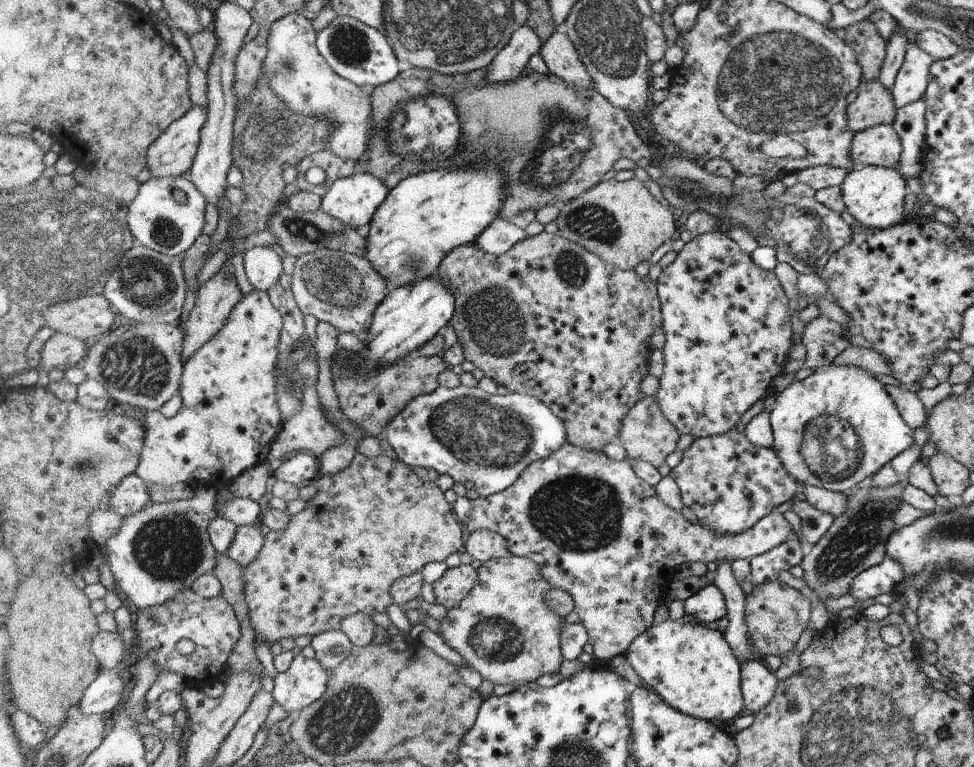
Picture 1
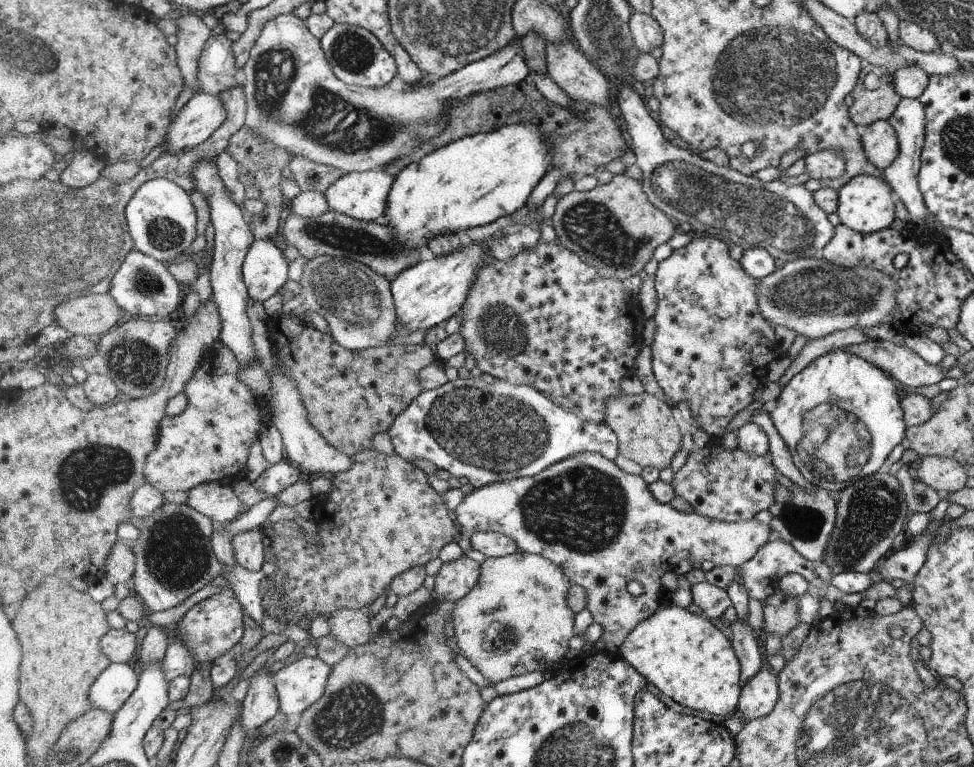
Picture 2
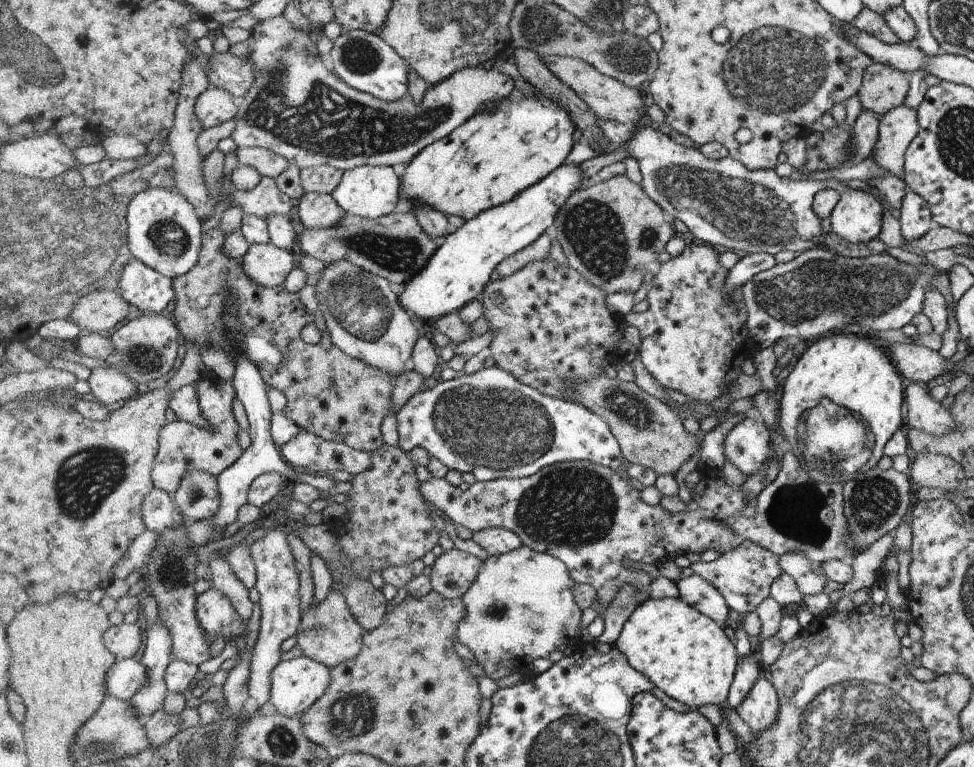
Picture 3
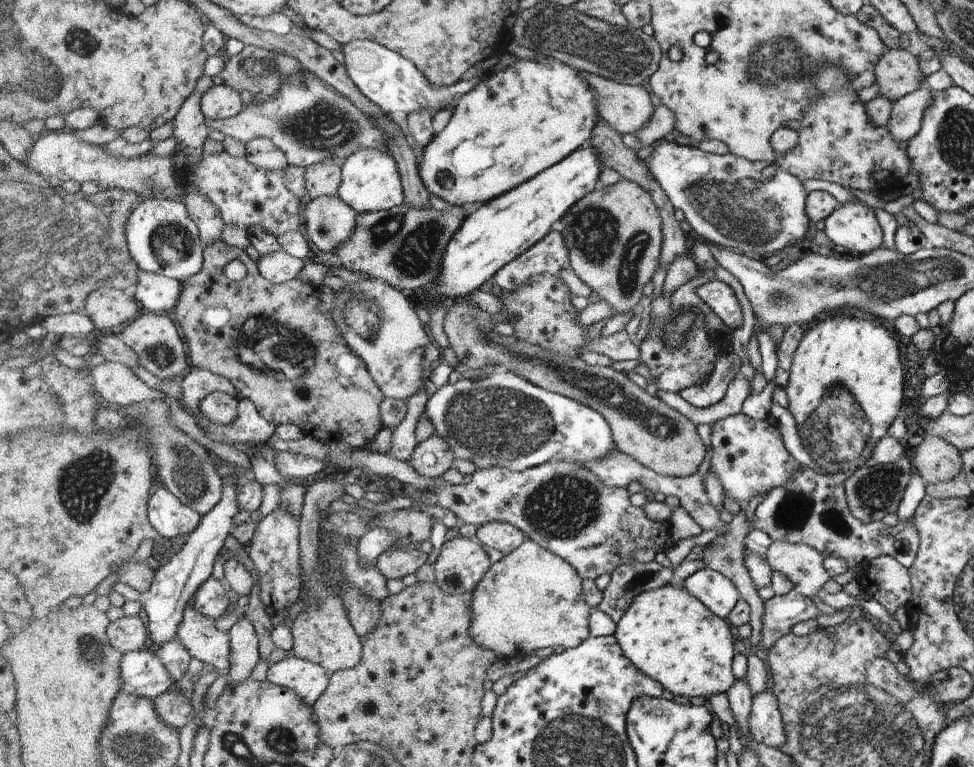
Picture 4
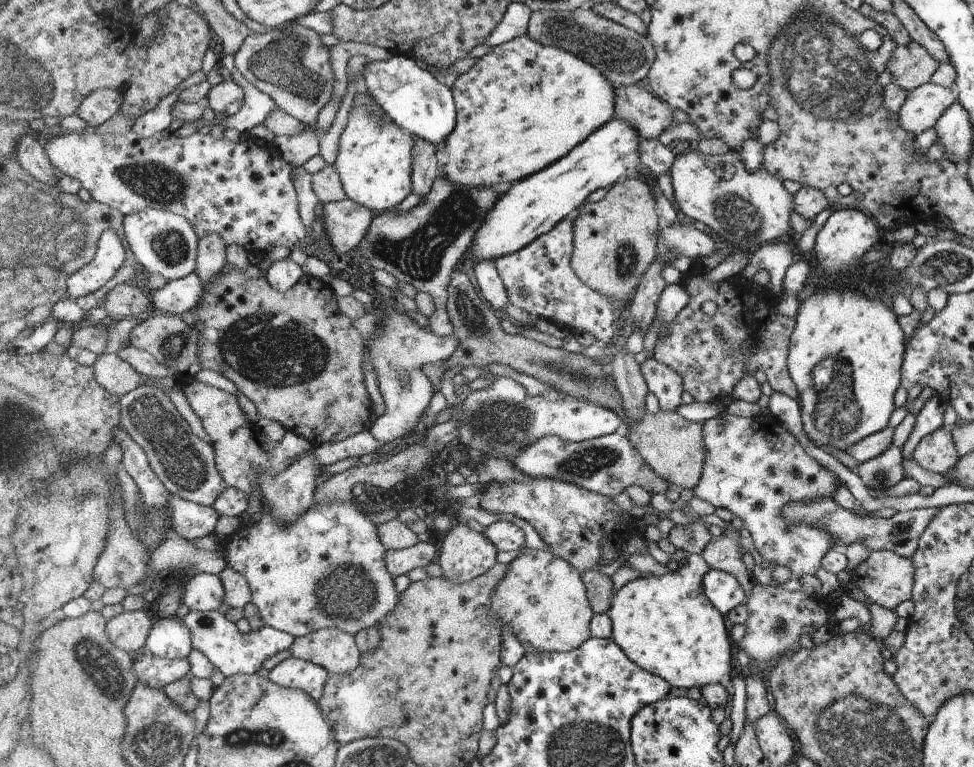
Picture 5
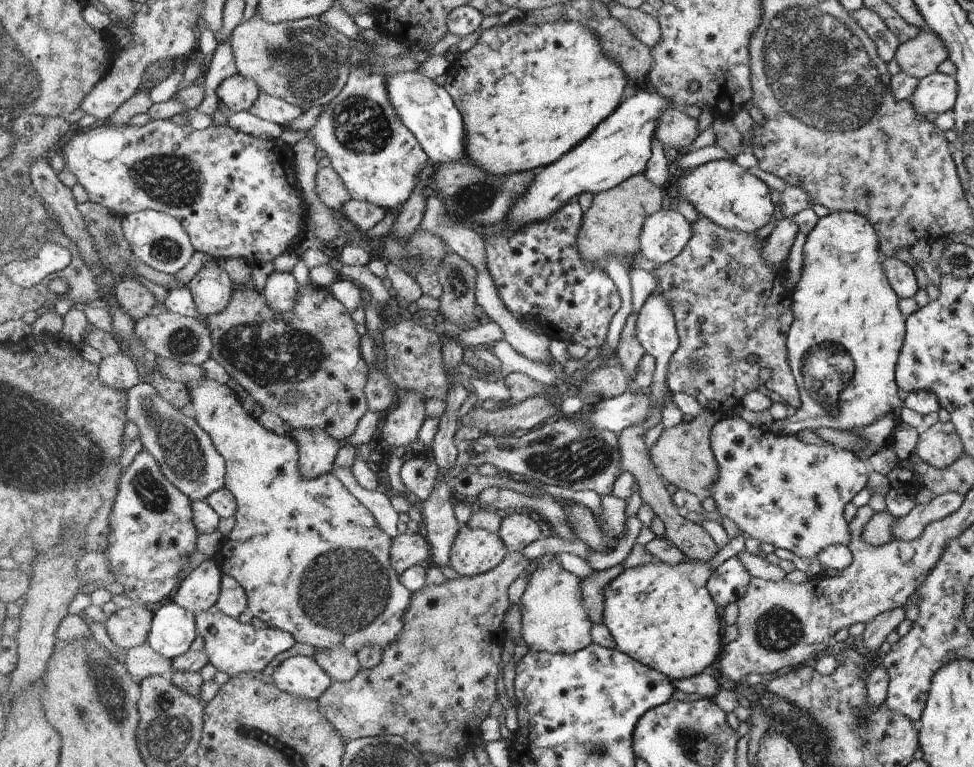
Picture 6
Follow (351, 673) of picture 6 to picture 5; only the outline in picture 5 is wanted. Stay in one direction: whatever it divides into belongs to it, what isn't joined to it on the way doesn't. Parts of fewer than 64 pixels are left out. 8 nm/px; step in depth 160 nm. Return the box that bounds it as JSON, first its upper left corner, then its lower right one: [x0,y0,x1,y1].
[290,628,361,676]

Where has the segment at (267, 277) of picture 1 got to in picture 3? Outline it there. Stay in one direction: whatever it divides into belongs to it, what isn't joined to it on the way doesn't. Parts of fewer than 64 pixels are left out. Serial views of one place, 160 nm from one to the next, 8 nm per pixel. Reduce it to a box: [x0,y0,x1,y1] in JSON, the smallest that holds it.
[242,243,297,287]

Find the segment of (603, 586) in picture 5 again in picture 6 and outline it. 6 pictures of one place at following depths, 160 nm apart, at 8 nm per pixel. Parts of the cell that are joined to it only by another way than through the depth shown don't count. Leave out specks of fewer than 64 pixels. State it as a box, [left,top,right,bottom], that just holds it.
[582,563,625,624]

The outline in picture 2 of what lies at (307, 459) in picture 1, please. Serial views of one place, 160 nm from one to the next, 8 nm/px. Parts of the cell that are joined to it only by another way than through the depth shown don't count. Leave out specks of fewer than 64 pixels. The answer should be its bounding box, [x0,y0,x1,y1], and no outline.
[252,457,304,497]

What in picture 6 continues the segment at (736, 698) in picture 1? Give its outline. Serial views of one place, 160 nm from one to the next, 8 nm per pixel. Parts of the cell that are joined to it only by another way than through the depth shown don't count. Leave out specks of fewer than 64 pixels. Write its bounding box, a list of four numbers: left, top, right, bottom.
[603,536,746,680]

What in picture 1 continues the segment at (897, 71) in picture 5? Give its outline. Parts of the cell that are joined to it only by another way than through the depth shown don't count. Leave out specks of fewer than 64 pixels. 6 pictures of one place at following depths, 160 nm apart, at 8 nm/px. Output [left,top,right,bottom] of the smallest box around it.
[848,80,897,133]

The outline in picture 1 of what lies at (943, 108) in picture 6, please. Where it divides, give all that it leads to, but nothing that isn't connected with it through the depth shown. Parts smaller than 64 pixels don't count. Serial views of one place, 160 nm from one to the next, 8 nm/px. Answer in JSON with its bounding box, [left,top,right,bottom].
[851,124,901,168]

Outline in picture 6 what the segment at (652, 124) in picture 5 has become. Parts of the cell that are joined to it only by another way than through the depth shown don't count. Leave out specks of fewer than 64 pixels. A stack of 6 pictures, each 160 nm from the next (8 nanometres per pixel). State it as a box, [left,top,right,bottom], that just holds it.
[655,107,700,151]

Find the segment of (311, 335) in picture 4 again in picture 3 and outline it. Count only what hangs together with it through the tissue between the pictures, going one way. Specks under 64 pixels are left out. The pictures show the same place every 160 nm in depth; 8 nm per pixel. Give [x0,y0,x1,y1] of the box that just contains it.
[174,229,396,453]

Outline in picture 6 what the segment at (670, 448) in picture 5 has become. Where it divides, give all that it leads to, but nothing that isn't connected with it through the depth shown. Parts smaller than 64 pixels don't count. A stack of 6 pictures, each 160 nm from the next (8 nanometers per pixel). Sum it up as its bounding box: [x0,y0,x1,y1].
[649,410,720,501]

